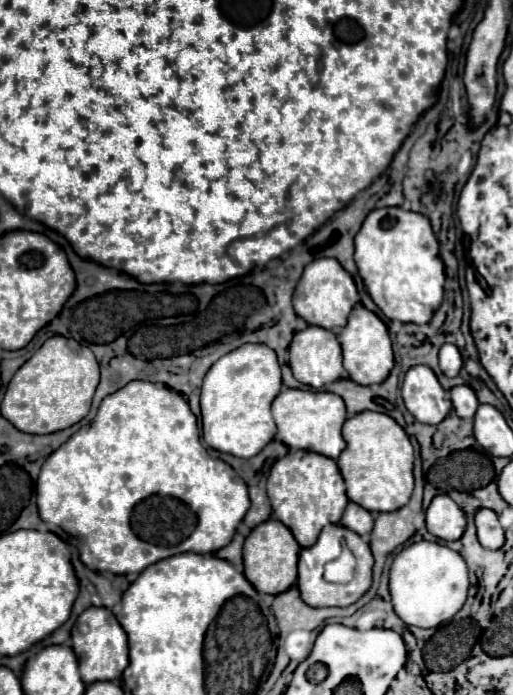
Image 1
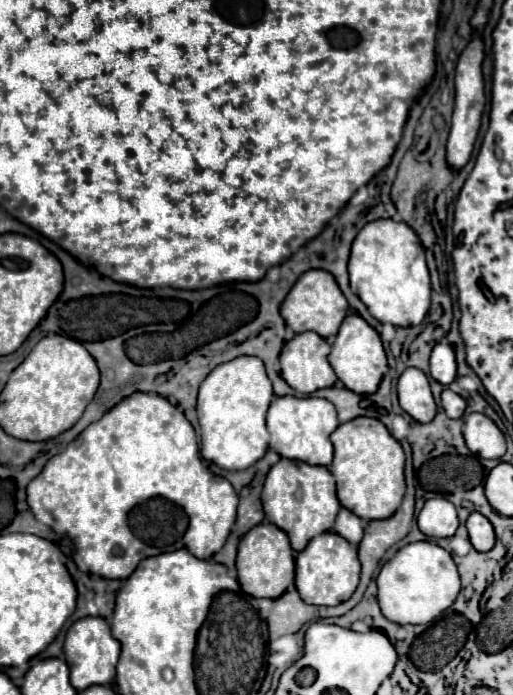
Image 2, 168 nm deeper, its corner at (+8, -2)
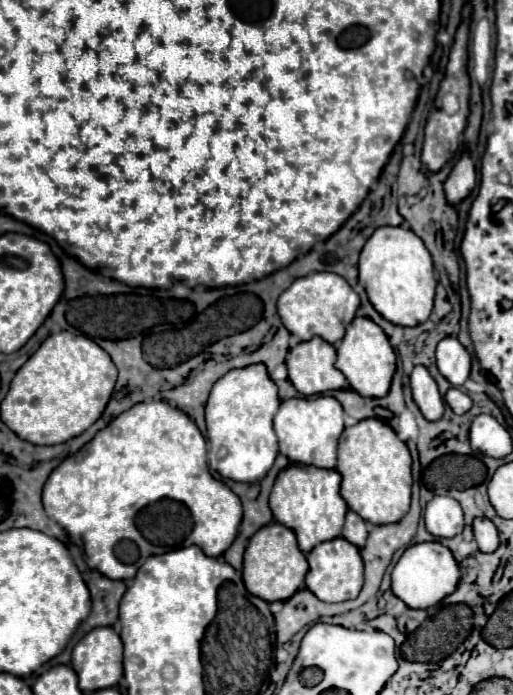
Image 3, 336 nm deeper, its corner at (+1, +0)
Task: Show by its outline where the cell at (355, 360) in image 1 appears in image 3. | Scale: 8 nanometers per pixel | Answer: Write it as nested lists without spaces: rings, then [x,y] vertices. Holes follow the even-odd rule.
[[[354,317],[354,321],[346,327],[346,335],[340,341],[340,347],[336,345],[338,359],[336,369],[344,373],[350,387],[360,393],[362,397],[384,397],[390,389],[390,381],[396,369],[396,353],[392,345],[388,343],[386,333],[368,317]]]

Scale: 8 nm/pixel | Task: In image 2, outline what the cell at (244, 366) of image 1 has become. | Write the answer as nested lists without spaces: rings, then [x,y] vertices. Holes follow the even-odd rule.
[[[237,357],[215,367],[201,383],[197,396],[201,457],[225,471],[243,471],[255,465],[269,447],[265,413],[273,397],[273,385],[261,359]]]

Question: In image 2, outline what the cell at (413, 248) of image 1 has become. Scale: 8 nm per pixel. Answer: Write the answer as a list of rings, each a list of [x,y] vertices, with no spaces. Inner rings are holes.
[[[377,219],[359,231],[349,257],[349,283],[369,313],[381,323],[411,327],[419,325],[429,311],[431,281],[425,249],[417,233],[403,221]]]

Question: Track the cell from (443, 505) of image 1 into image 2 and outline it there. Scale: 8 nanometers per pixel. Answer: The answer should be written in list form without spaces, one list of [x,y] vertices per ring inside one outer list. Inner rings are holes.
[[[445,497],[429,499],[417,517],[417,525],[419,525],[421,533],[425,533],[427,537],[437,539],[437,537],[455,535],[455,531],[459,527],[455,505],[451,501],[447,501]]]

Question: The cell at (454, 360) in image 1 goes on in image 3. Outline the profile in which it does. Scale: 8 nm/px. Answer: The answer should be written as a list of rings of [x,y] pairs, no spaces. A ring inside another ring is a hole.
[[[446,337],[438,343],[436,365],[454,387],[460,387],[470,373],[470,355],[456,337]]]

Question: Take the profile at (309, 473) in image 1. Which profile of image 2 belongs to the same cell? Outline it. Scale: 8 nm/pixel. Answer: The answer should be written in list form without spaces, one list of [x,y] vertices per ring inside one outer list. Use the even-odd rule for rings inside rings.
[[[281,459],[277,465],[269,469],[261,501],[265,517],[289,535],[291,547],[297,553],[303,551],[315,535],[331,531],[337,511],[341,509],[341,503],[335,495],[335,479],[329,473],[329,469],[319,465],[313,467],[291,459]]]

